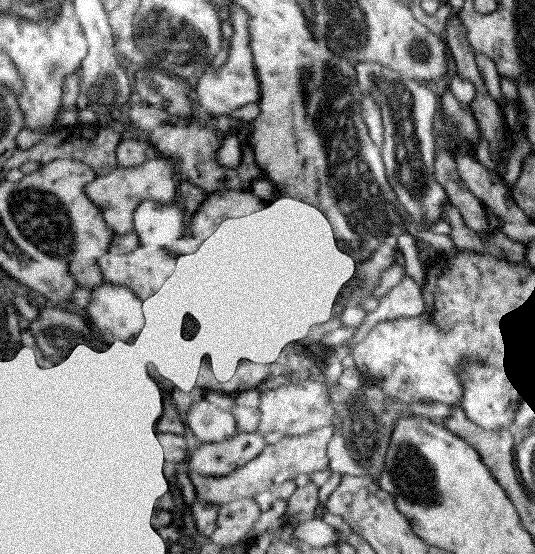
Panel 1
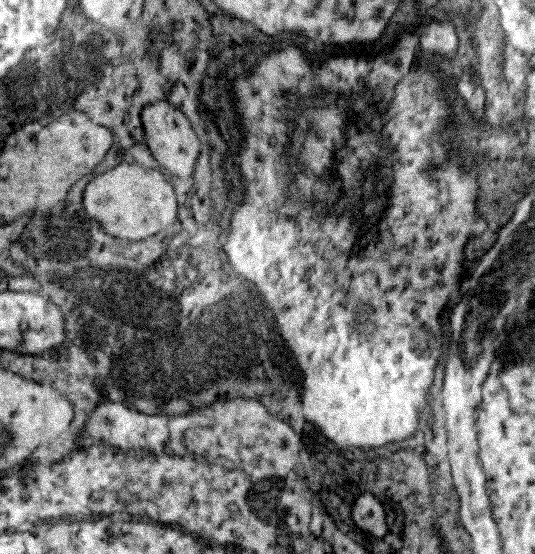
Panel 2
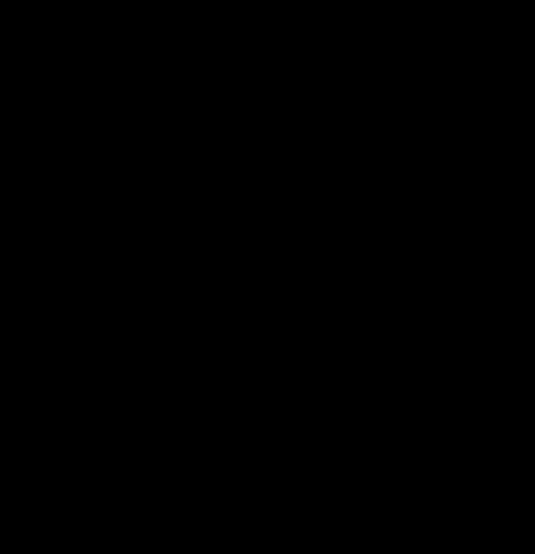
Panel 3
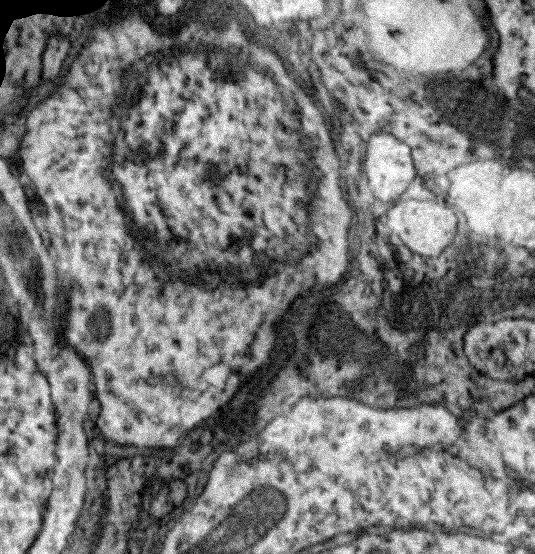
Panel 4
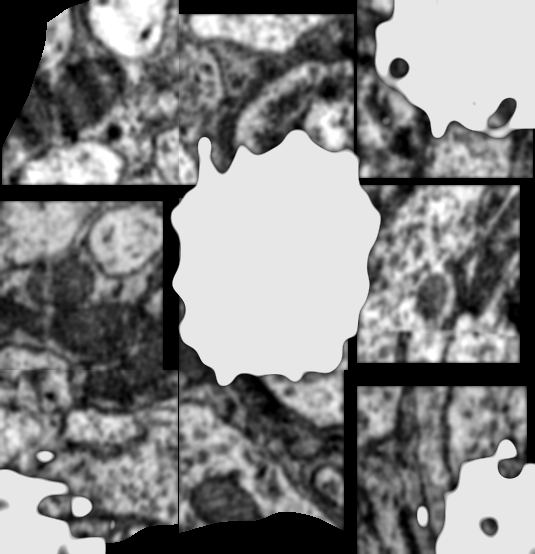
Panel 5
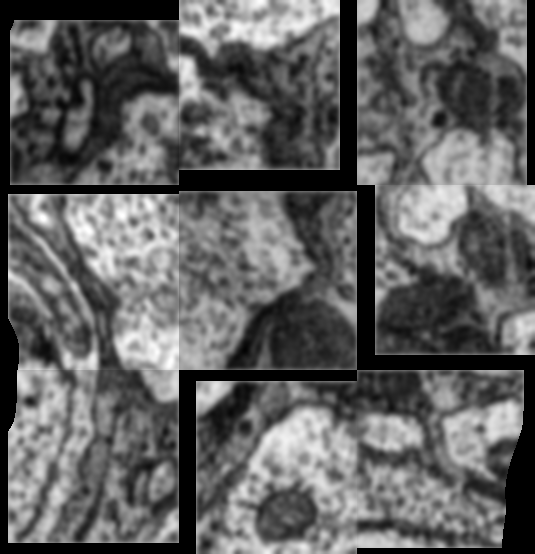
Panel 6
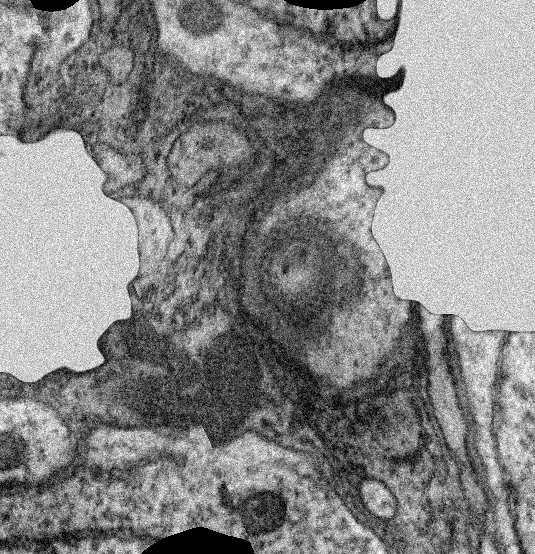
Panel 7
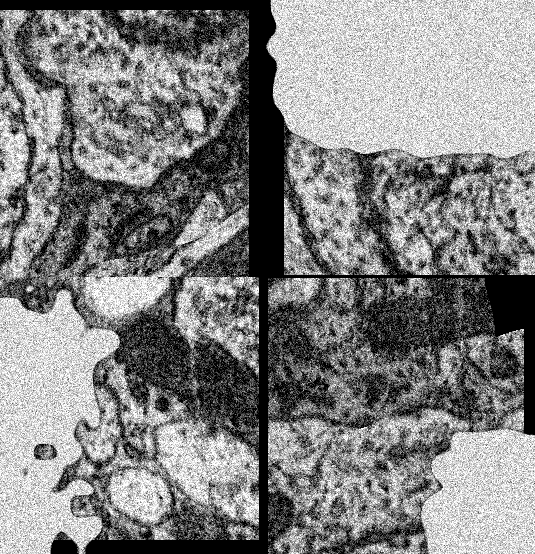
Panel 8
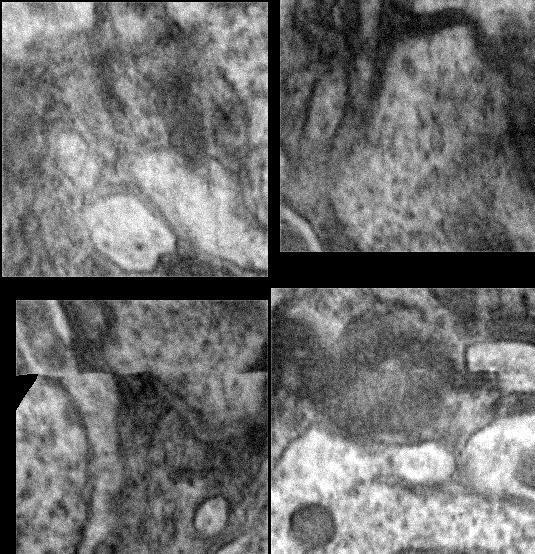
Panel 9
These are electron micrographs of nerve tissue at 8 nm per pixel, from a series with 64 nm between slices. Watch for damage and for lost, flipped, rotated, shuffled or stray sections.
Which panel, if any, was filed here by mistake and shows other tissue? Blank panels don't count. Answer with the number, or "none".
1

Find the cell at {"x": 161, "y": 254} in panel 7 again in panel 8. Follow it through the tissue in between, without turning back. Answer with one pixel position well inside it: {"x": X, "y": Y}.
{"x": 138, "y": 494}

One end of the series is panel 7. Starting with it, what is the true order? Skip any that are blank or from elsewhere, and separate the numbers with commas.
7, 9, 6, 2, 5, 4, 8

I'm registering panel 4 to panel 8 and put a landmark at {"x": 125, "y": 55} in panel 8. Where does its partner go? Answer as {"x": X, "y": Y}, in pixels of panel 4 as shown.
{"x": 157, "y": 315}

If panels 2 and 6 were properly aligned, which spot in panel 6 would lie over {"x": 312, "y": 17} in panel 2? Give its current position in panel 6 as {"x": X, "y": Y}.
{"x": 214, "y": 17}

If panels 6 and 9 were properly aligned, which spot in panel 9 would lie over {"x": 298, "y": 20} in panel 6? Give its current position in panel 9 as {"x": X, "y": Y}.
{"x": 29, "y": 27}

